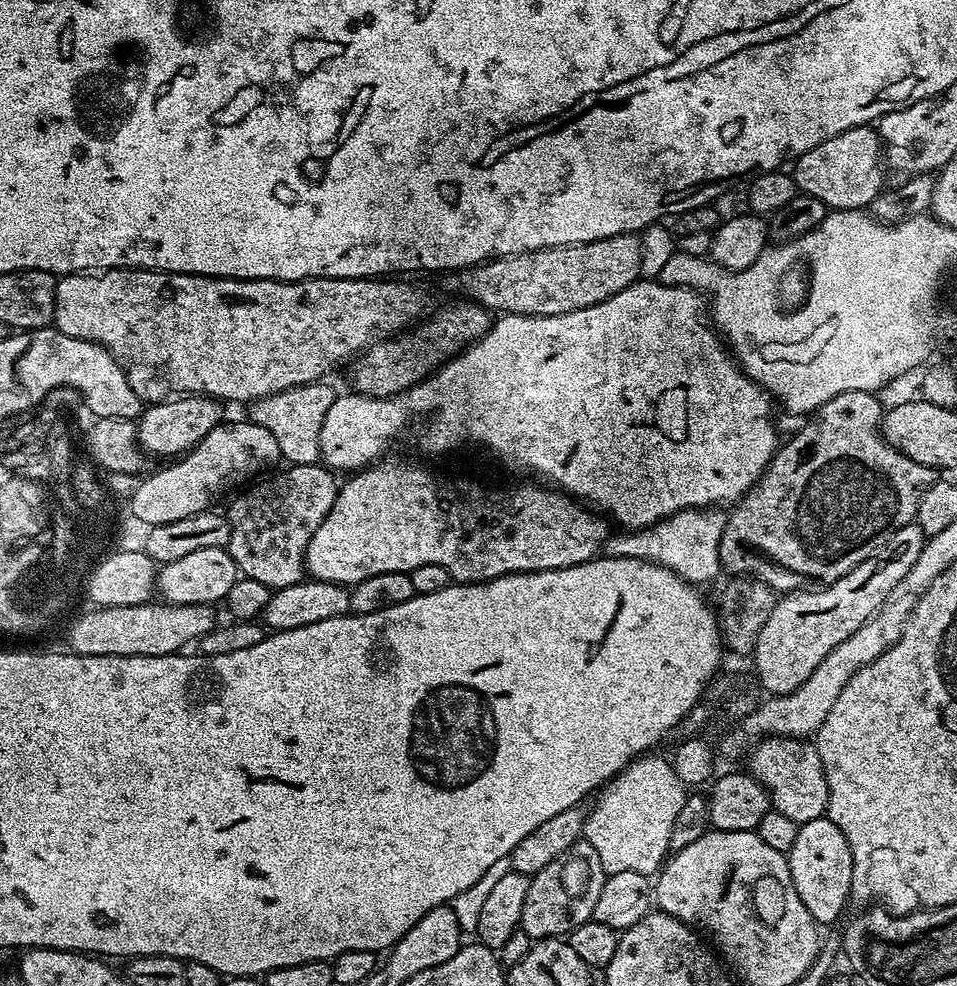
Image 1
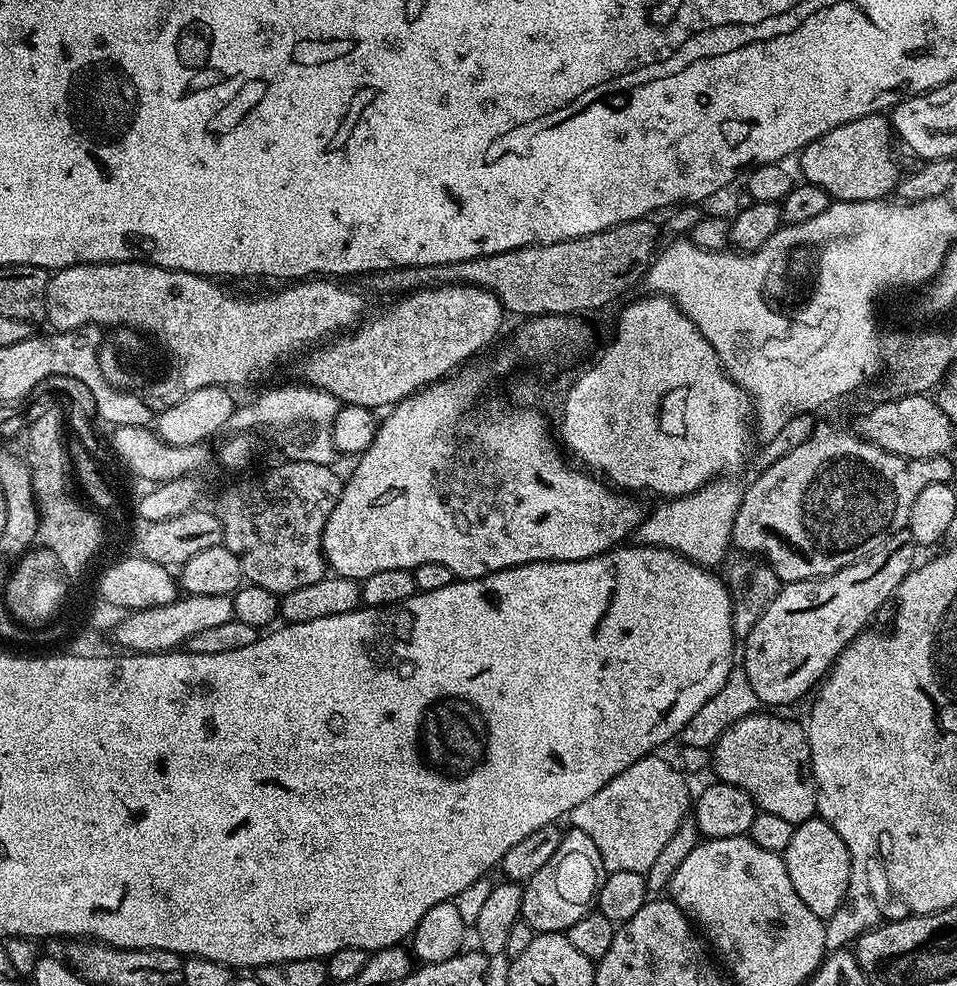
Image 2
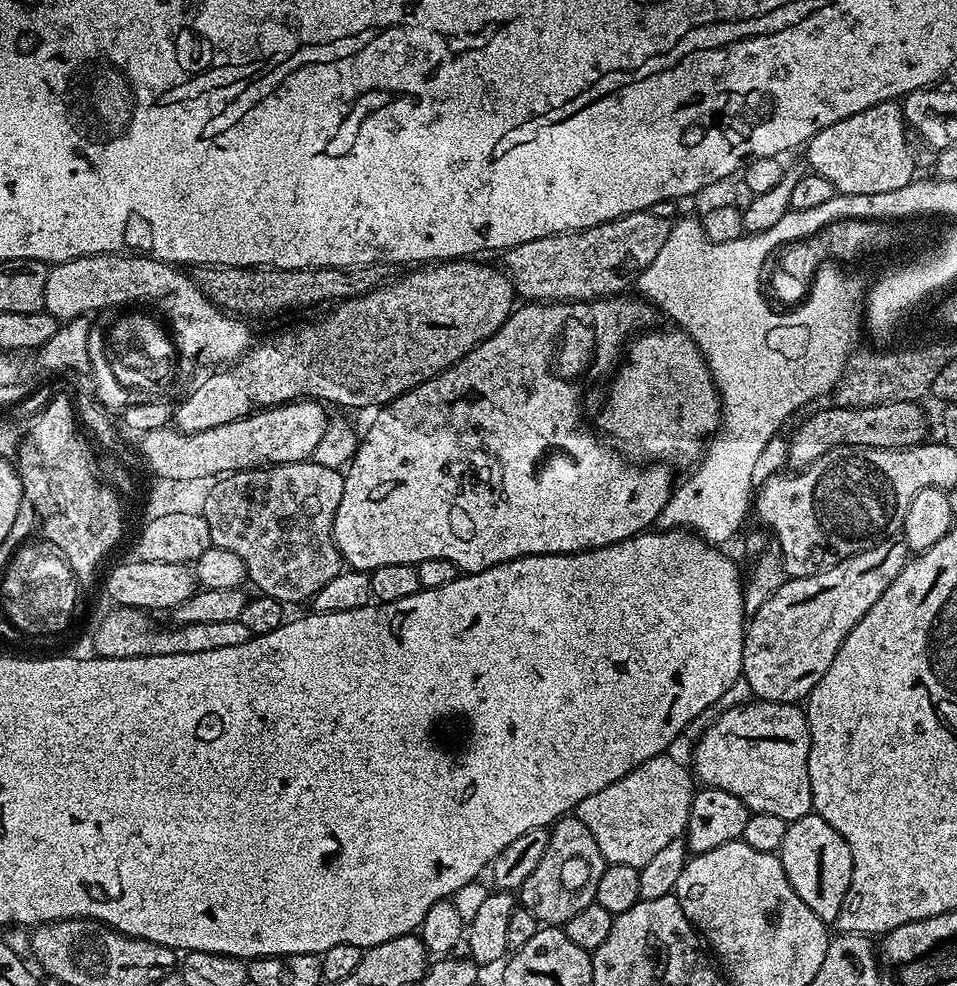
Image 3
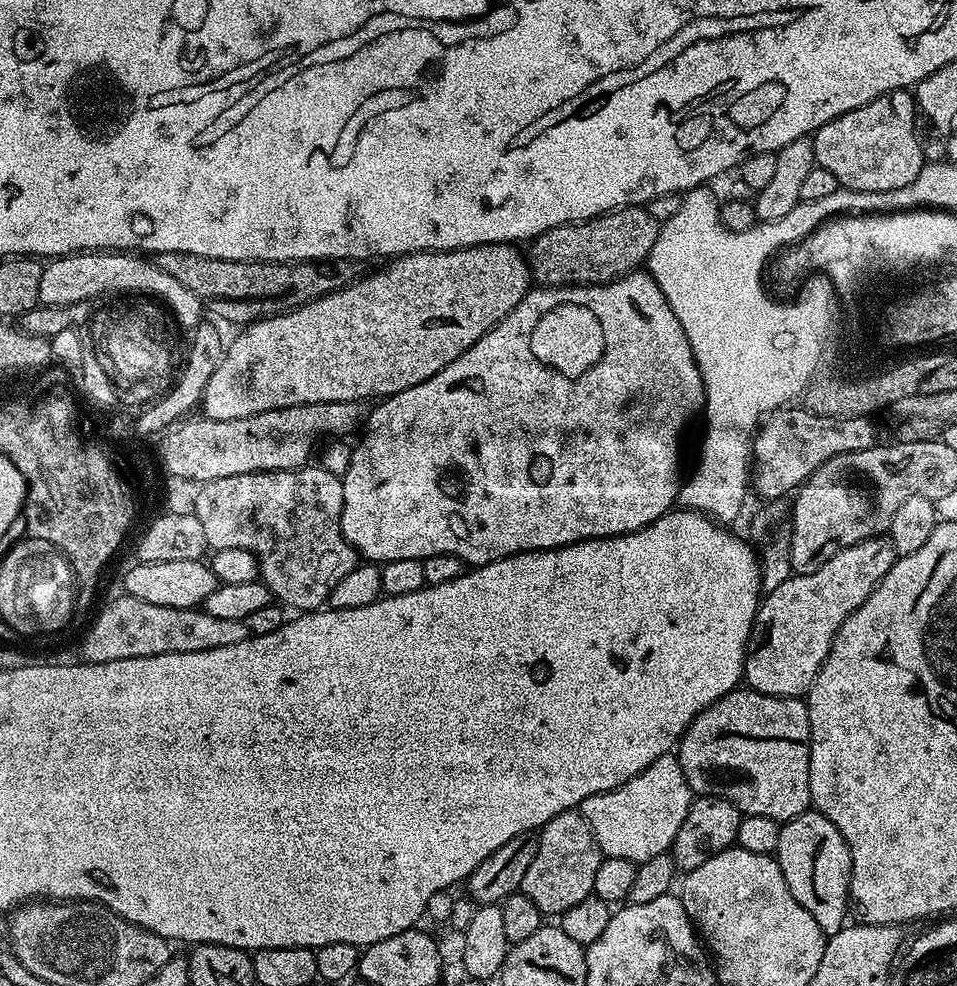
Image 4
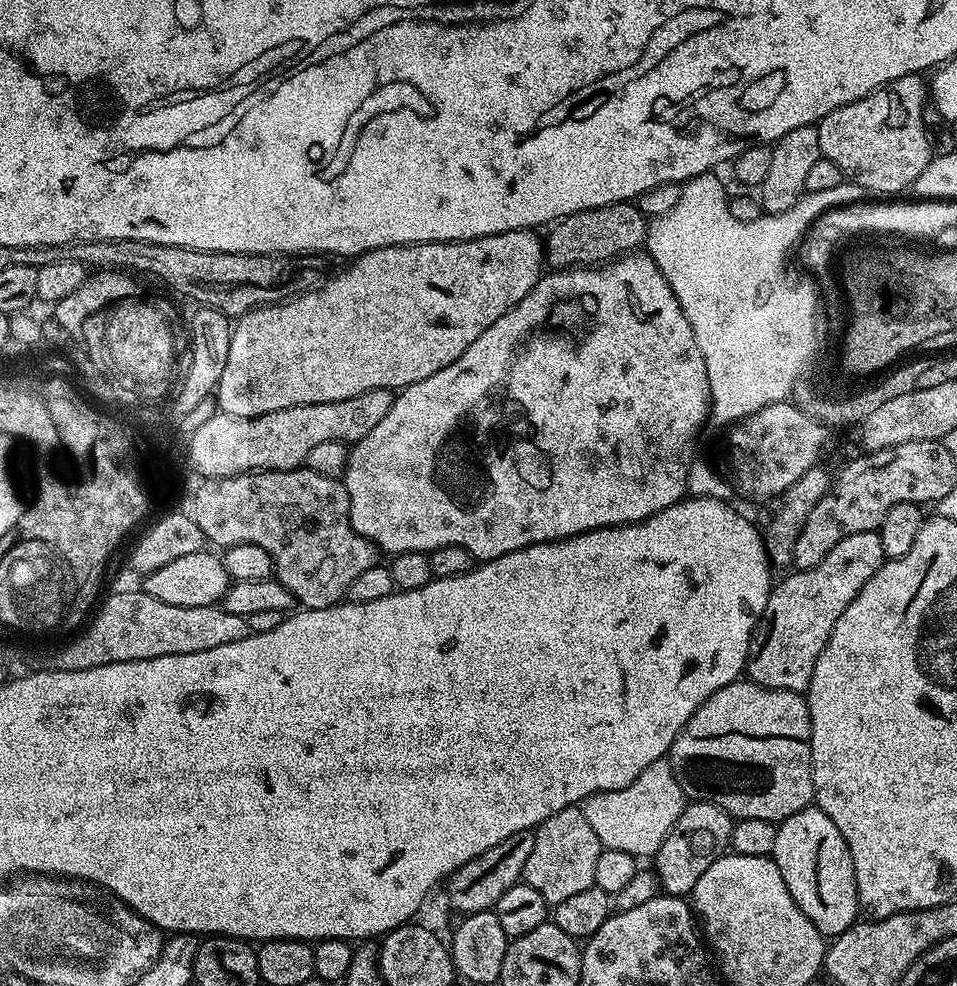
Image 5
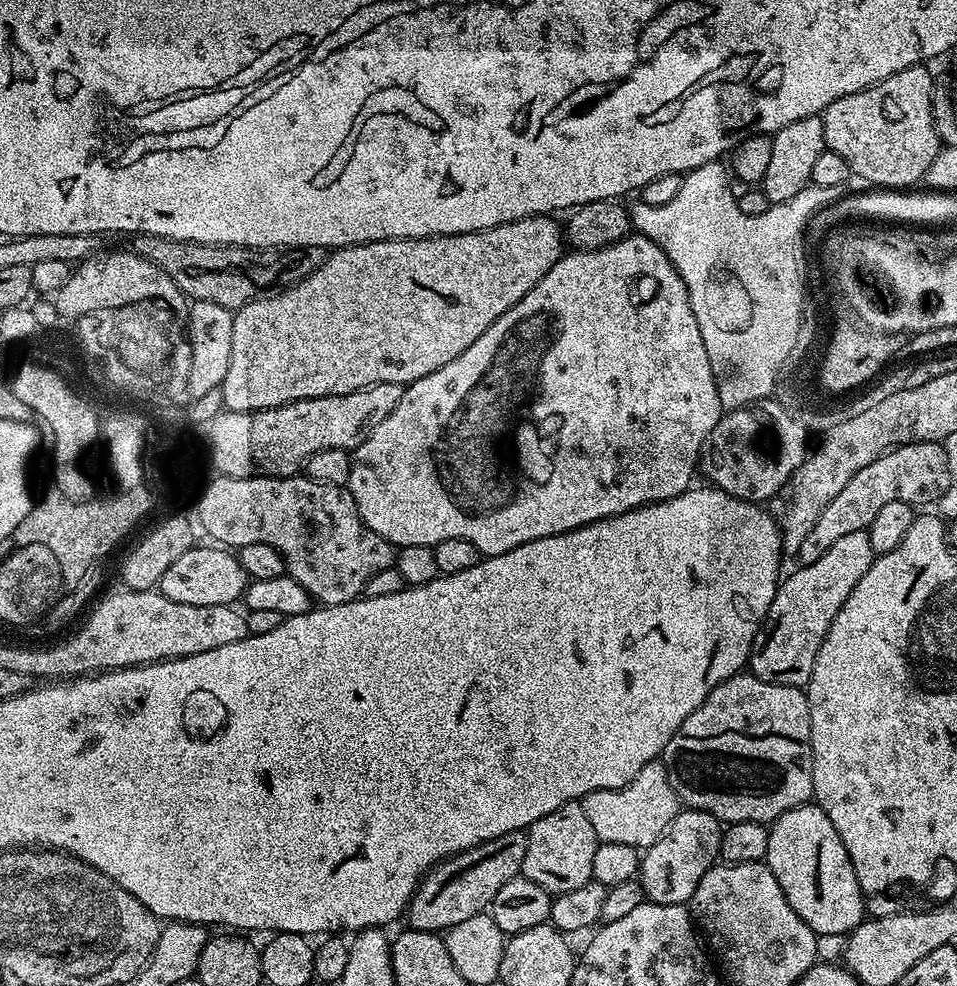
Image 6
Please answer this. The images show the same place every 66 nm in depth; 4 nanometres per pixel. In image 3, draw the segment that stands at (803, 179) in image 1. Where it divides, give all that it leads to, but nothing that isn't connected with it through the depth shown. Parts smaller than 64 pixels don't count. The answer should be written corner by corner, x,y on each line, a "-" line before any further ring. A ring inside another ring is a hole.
887,100
858,114
850,114
850,118
834,122
834,126
826,126
826,130
818,130
806,145
807,167
826,178
839,194
902,190
902,186
914,179
907,134
903,107
895,100

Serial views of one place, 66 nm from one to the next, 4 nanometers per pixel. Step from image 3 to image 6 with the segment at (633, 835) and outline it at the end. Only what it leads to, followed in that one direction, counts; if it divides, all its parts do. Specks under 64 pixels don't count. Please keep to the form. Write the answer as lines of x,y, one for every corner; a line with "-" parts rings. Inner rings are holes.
658,758
647,763
625,787
592,791
580,803
601,843
620,842
622,845
634,845
640,850
664,835
669,822
680,810
679,796
670,786
668,772

